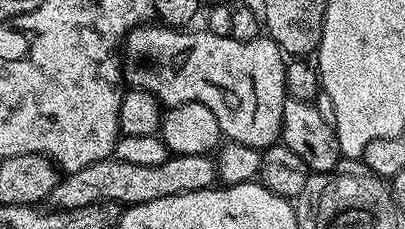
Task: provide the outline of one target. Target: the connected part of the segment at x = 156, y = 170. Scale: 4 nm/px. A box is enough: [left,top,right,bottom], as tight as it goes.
[47,154,217,211]

